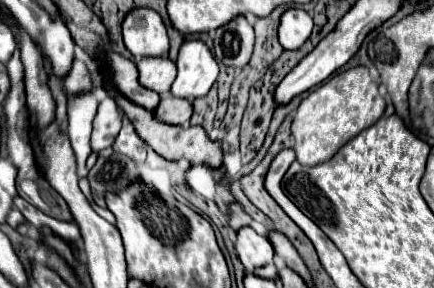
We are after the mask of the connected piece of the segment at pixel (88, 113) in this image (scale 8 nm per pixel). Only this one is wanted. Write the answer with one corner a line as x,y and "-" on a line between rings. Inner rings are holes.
89,91
89,95
69,95
69,137
71,137
71,147
77,155
77,173
79,177
87,175
85,169
85,159
91,153
89,147
89,137
91,137
91,123
97,113
97,105
101,101
101,93

